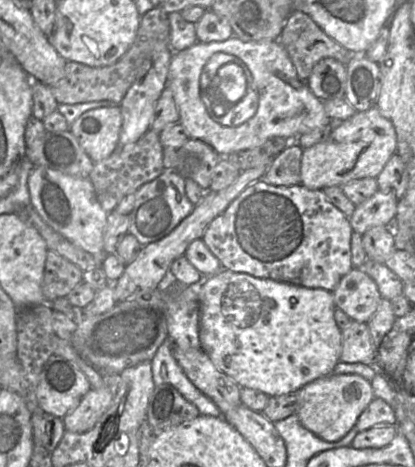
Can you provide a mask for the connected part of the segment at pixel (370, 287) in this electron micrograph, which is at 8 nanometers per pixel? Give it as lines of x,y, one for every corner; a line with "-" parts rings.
353,267
333,291
336,308
352,320
367,323
382,299
374,279
362,268

